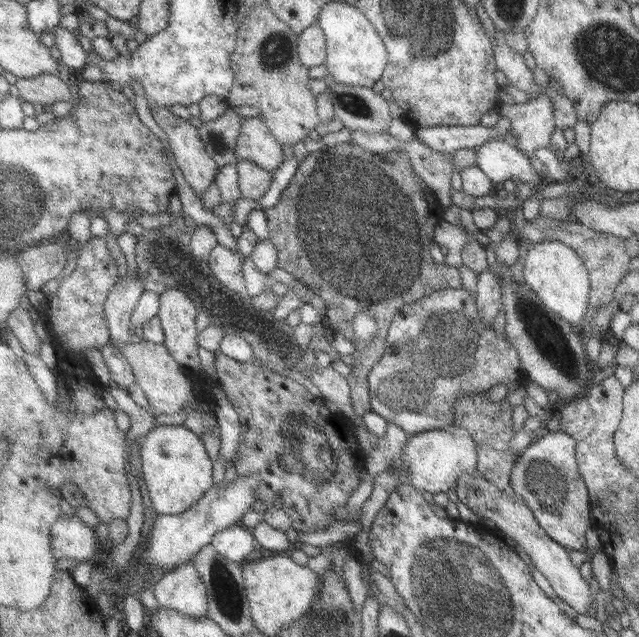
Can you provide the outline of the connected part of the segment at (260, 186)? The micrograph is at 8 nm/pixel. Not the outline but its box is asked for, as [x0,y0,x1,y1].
[237,161,273,201]

